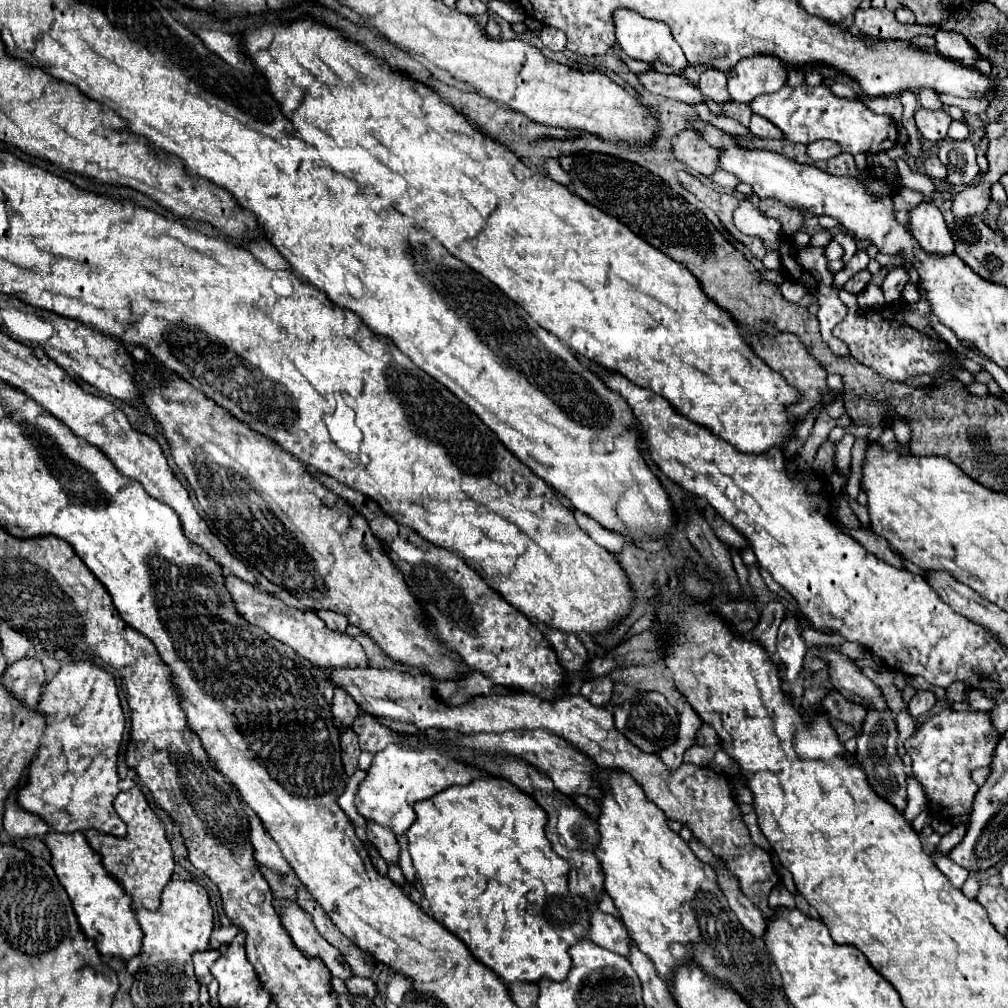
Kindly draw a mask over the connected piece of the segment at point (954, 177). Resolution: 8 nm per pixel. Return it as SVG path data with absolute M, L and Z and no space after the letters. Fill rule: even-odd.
M946 139L940 145L938 157L948 167L948 181L952 185L968 185L980 173L976 163L976 149L970 139L964 141Z

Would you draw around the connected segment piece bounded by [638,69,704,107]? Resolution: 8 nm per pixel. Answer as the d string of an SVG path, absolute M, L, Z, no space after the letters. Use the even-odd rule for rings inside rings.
M652 69L644 75L640 75L638 79L650 93L664 95L664 97L670 97L670 99L678 99L678 101L684 101L692 107L698 105L698 103L704 103L702 91L682 75L664 75L664 73L658 73L658 71Z

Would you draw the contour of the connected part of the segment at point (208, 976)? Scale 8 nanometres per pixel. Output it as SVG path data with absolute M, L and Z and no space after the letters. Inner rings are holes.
M208 949L202 953L194 953L192 961L194 961L194 971L196 971L196 979L200 985L210 985L212 981L212 973L210 973L210 965L220 957L220 951Z

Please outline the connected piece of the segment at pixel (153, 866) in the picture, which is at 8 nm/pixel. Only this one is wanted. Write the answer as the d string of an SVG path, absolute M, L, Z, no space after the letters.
M132 787L128 791L122 791L114 801L116 813L120 813L120 819L128 825L126 837L114 837L114 835L102 835L98 831L88 831L86 839L88 845L102 855L104 869L118 879L118 883L124 887L128 895L132 895L132 907L134 909L148 909L156 911L160 905L160 893L164 885L170 881L170 875L174 871L174 859L172 849L166 839L166 831L162 821L154 815L154 811L148 807L148 801L140 787Z

